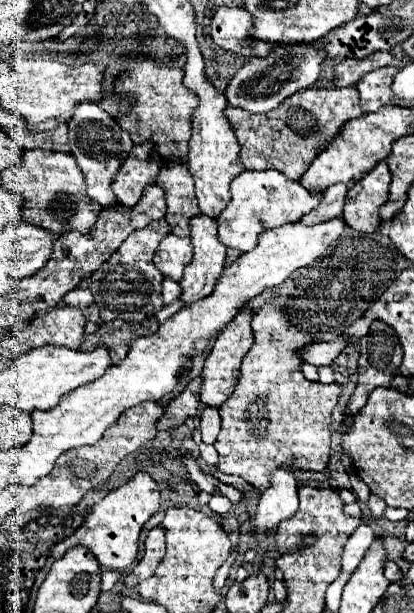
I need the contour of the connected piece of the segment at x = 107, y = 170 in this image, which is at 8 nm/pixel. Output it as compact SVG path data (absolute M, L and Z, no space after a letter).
M90 102L80 104L76 108L76 114L70 120L68 128L70 128L70 132L68 132L70 148L84 174L88 196L94 202L98 202L102 208L112 208L114 204L118 204L118 198L114 196L110 184L112 184L114 174L124 164L124 160L128 158L128 154L134 146L130 134L126 130L122 130L120 124L112 116L108 116L98 104L90 104Z

